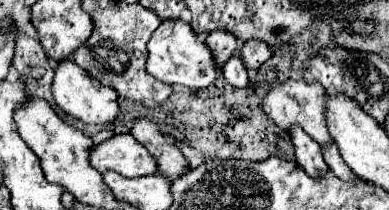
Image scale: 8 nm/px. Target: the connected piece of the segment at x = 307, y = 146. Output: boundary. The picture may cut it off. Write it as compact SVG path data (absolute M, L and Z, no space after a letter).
M293 126L289 132L291 136L291 142L295 146L295 160L297 164L313 178L325 174L329 168L323 160L323 154L321 154L321 146L309 138L309 134L305 134L303 130L299 130L299 126Z

